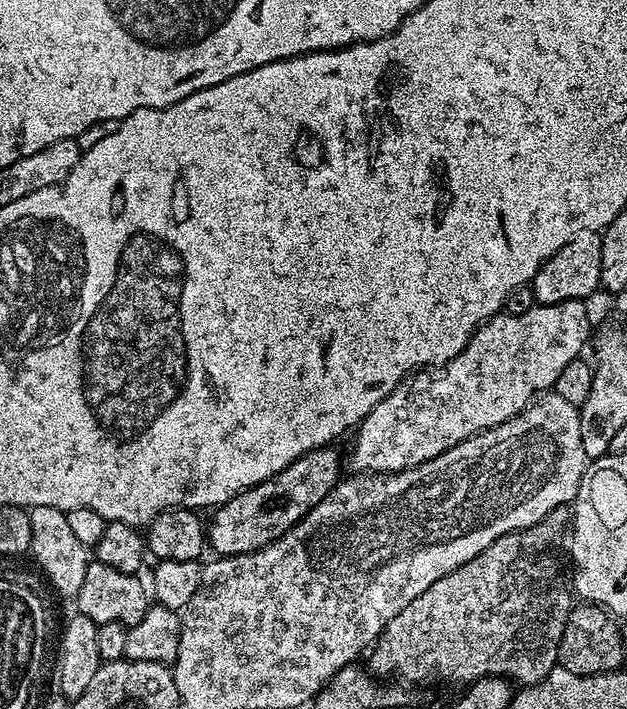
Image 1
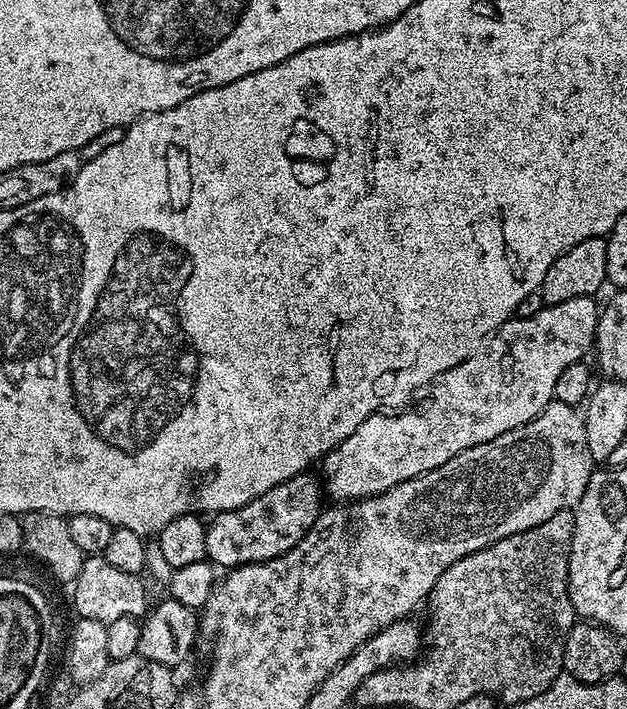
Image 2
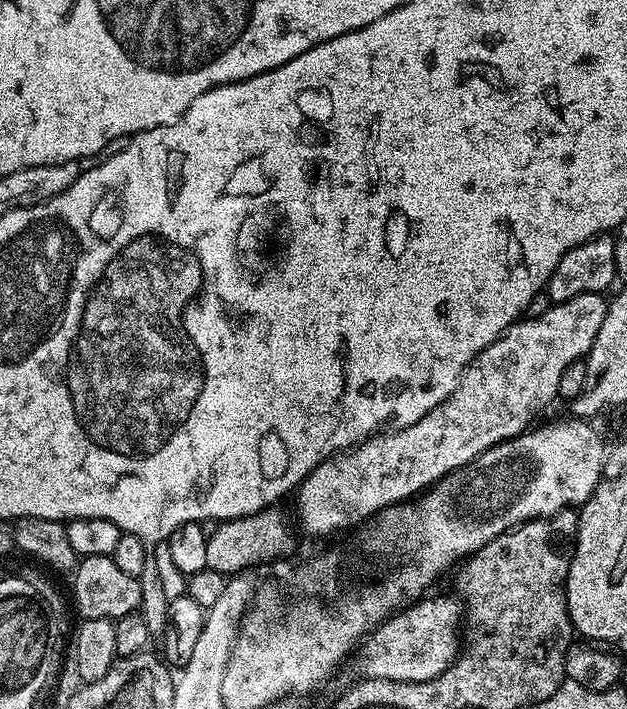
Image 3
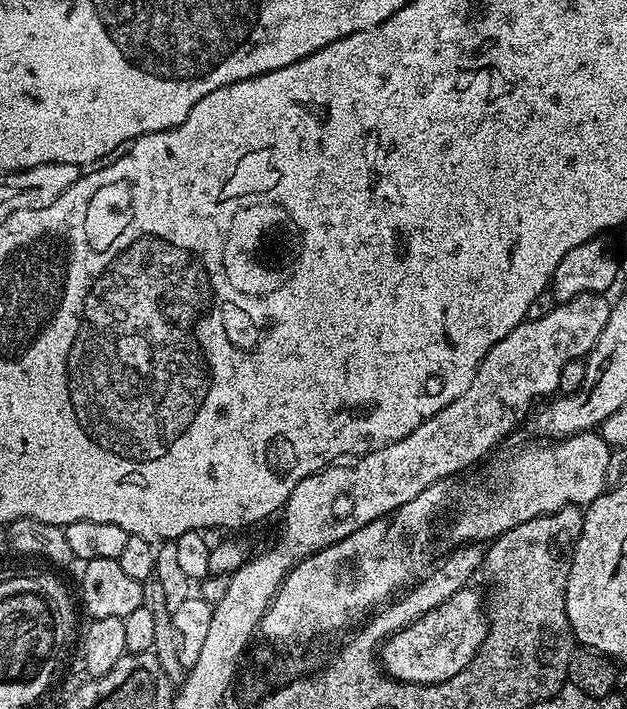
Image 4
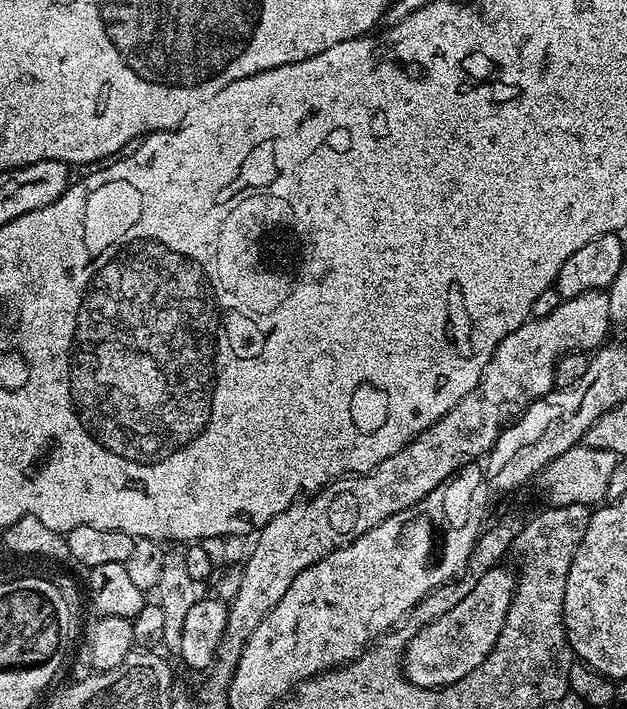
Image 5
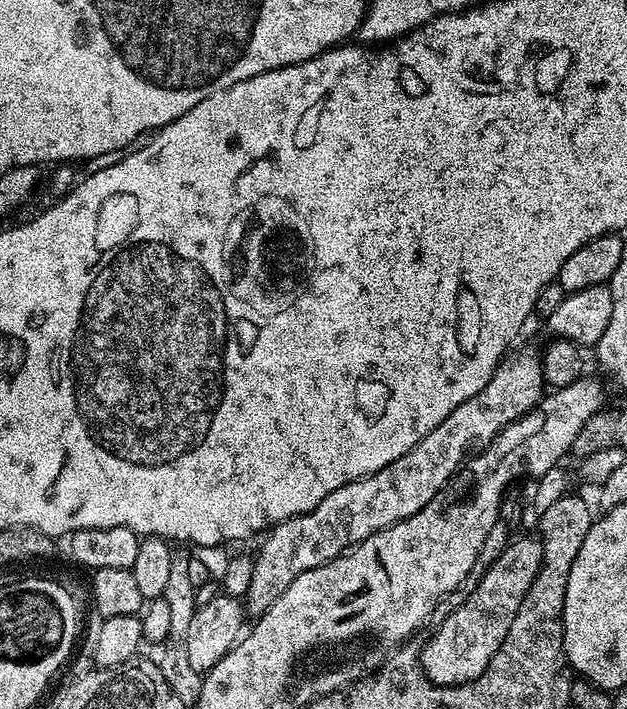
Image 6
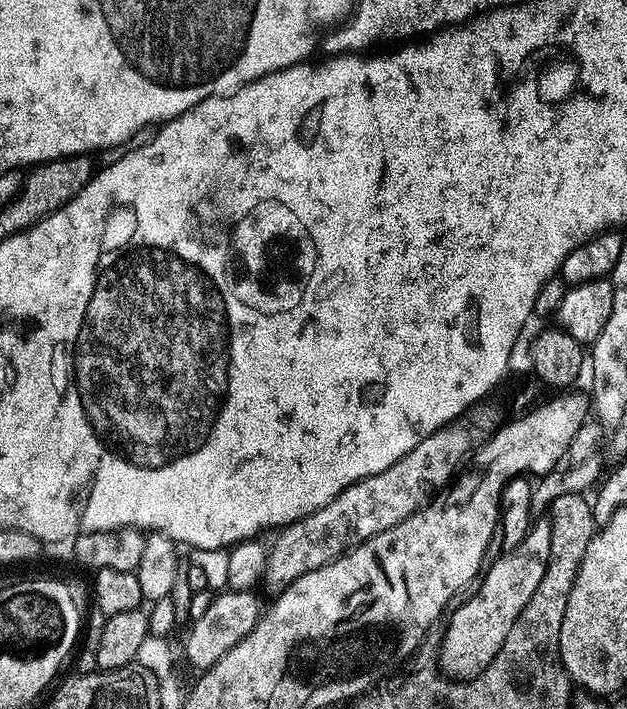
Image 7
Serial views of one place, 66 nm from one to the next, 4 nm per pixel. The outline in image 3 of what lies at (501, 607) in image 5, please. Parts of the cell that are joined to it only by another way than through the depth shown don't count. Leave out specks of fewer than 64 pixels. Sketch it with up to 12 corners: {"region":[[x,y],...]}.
{"region":[[423,597],[372,630],[342,683],[430,681],[460,650],[461,603]]}

